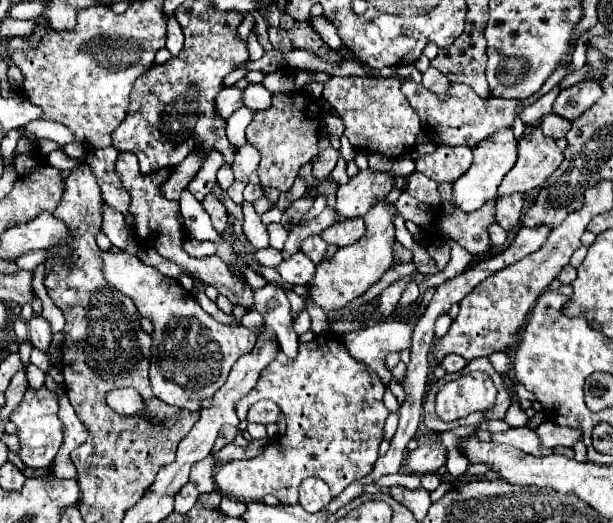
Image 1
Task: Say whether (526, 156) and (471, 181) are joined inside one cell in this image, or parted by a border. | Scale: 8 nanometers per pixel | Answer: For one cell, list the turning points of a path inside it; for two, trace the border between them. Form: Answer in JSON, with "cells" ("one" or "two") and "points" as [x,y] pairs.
{"cells":"two","points":[[498,196],[498,188],[501,184],[501,181],[505,178],[505,175],[513,168],[513,165],[515,165],[516,163],[518,140]]}

